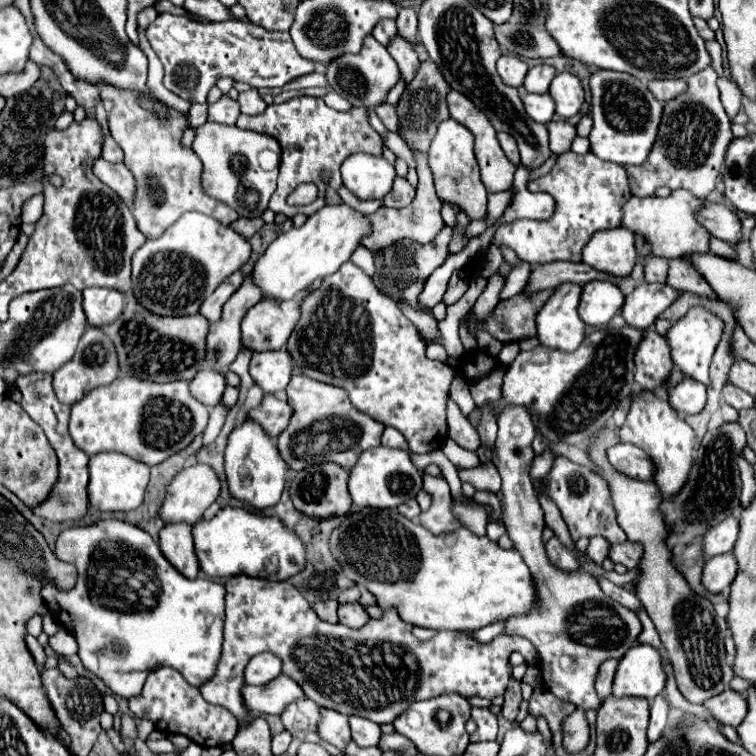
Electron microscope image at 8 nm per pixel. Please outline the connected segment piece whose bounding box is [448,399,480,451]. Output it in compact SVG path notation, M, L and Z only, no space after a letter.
M452 399L448 401L448 437L468 451L476 451L480 447L478 431L472 427L472 423L468 423Z

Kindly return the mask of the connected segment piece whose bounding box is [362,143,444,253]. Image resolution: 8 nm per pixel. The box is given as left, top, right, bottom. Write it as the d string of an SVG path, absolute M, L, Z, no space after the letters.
M408 143L412 155L414 155L414 161L416 161L416 171L418 171L418 189L416 189L416 197L414 201L404 207L404 209L388 209L388 207L382 207L378 209L374 215L370 215L370 221L372 221L372 235L366 237L362 241L362 245L366 249L370 249L372 253L378 253L378 251L384 251L392 245L396 245L398 241L404 241L404 239L410 239L414 243L430 243L432 237L436 237L442 229L444 229L444 221L442 221L442 215L440 215L440 209L442 209L442 201L438 199L436 191L434 191L434 183L432 183L432 171L428 167L428 157L426 153L420 153L416 151L410 143Z

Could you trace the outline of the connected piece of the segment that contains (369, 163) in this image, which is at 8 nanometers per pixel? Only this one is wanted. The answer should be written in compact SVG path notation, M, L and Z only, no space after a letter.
M368 153L350 155L342 163L342 183L358 199L382 199L390 193L396 171L382 155L374 157Z

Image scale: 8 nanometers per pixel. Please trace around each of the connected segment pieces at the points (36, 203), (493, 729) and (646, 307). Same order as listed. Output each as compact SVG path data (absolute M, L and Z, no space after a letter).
M36 195L36 197L28 199L24 203L24 209L22 209L22 221L24 223L36 223L42 215L42 203L44 203L42 195Z
M474 707L474 709L472 709L472 719L474 719L474 723L478 725L476 731L470 735L470 741L472 741L472 743L496 739L498 721L496 721L496 715L494 715L490 709Z
M642 283L634 289L634 293L630 293L626 297L622 315L628 325L648 329L658 319L658 315L662 311L666 311L678 297L680 297L680 293L672 287L668 287L666 283L662 283L662 285L660 283L658 285Z

